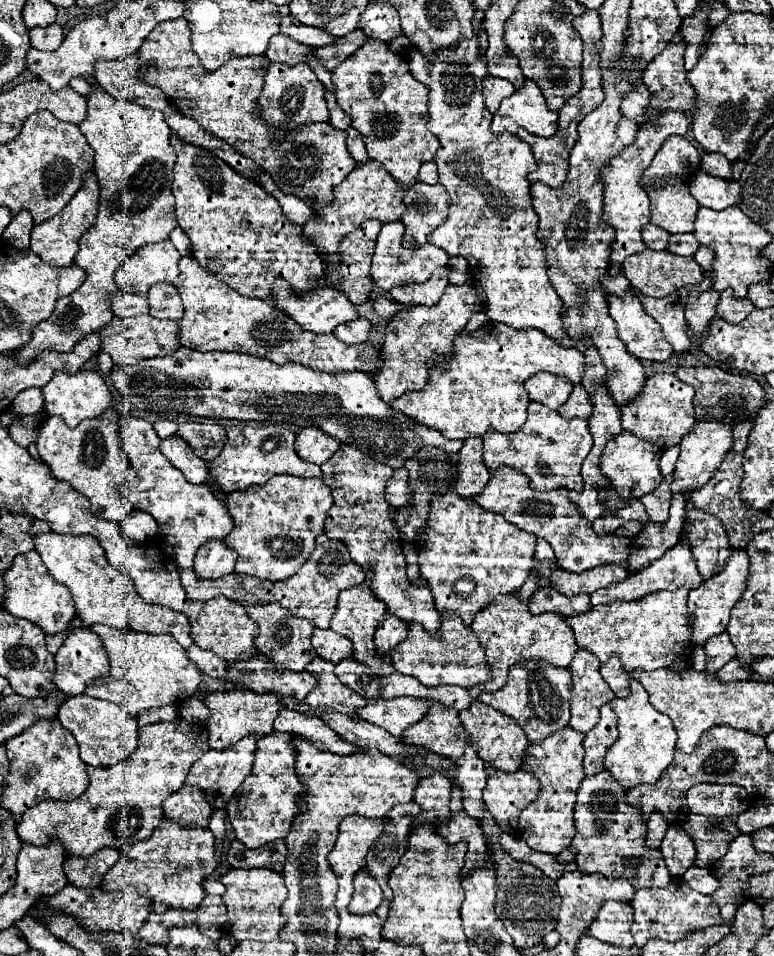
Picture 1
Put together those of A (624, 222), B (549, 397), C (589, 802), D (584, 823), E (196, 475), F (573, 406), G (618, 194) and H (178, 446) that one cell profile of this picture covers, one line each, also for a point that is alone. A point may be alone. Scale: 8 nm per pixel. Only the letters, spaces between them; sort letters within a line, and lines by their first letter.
A G
B
C D
E H
F

